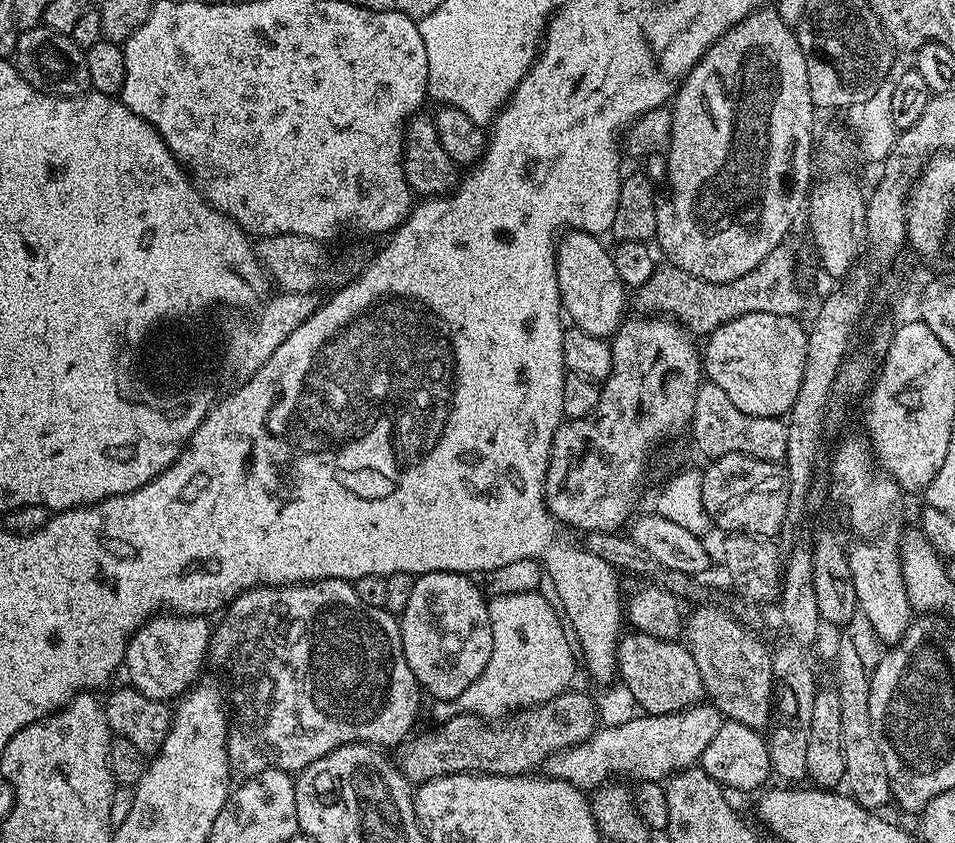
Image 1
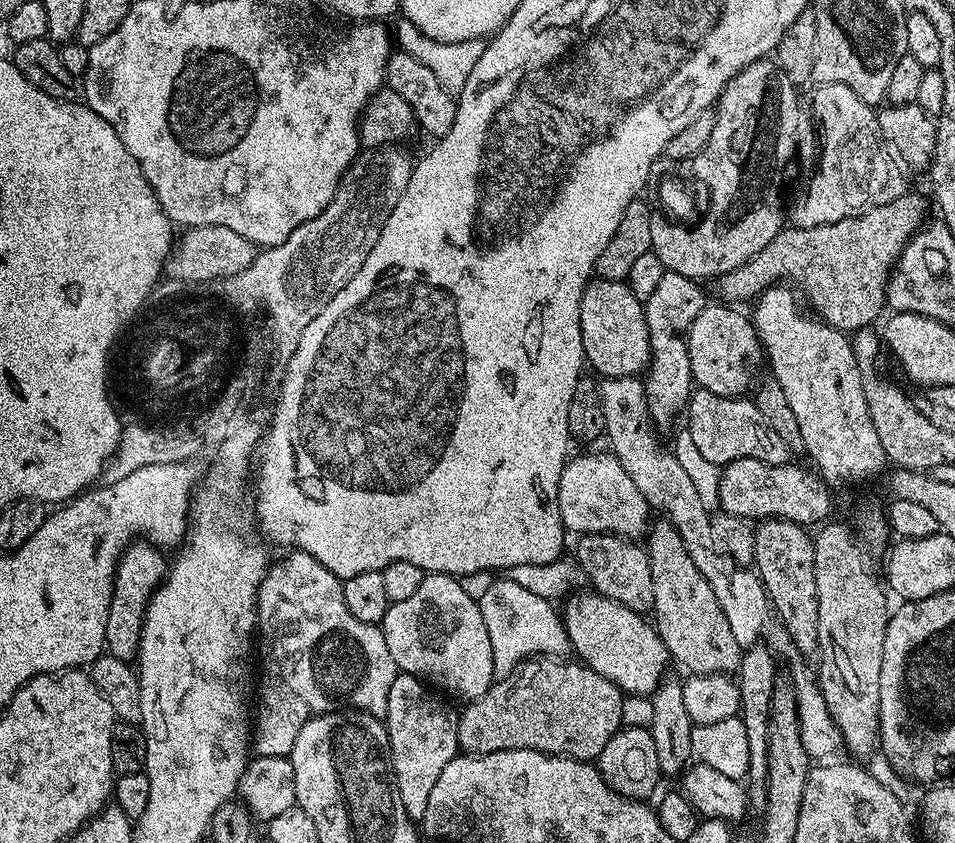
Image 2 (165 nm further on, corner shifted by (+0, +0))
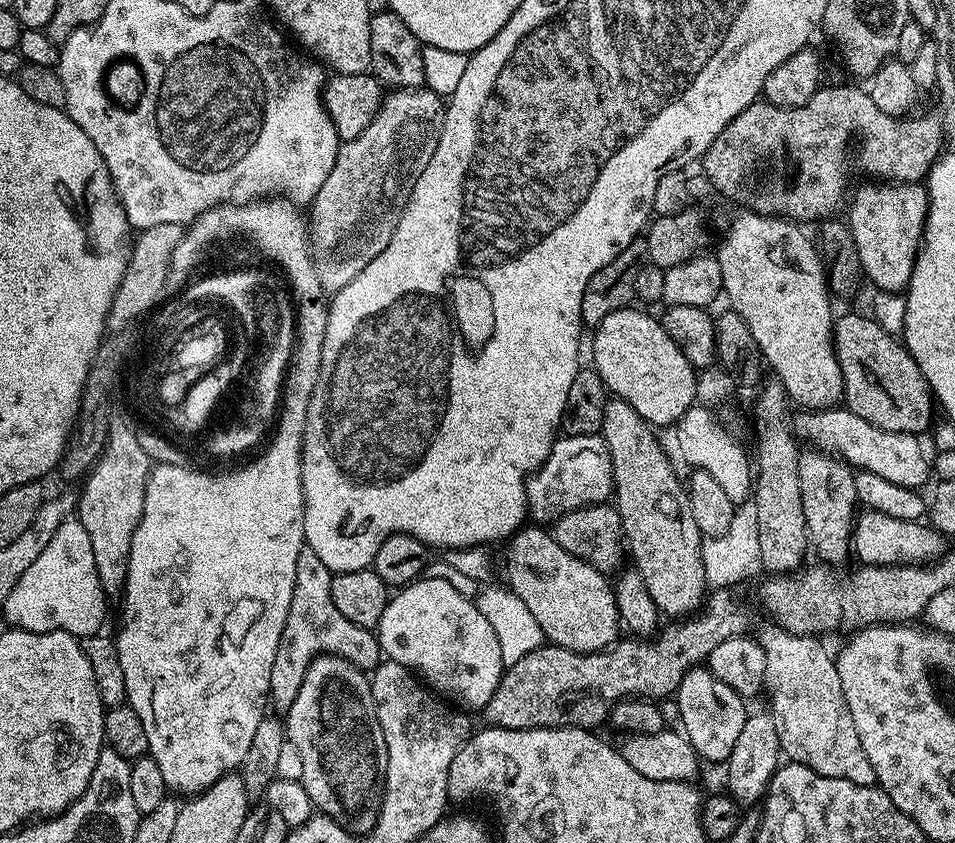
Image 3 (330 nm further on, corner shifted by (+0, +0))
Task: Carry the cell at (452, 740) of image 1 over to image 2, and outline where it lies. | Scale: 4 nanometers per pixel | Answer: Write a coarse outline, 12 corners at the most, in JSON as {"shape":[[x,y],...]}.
{"shape":[[529,658],[459,713],[459,751],[595,761],[625,693]]}

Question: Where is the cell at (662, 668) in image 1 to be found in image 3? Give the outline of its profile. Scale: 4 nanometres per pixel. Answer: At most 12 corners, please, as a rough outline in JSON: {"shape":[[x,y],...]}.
{"shape":[[547,527],[503,545],[507,587],[571,652],[618,639],[609,577]]}

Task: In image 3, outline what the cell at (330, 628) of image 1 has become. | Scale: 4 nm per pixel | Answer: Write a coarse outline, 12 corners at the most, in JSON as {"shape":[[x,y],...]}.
{"shape":[[306,546],[270,670],[270,704],[287,713],[315,657],[365,670],[377,633],[330,598],[333,575]]}

